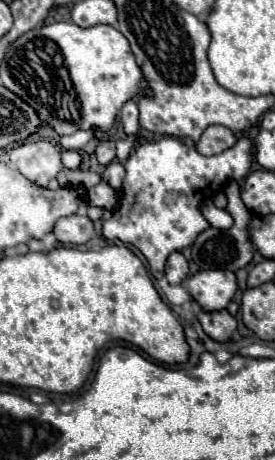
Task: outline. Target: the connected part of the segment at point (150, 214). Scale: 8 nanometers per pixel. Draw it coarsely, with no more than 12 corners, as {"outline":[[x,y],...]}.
{"outline":[[175,137],[125,161],[109,241],[161,279],[209,227],[203,199],[243,179],[253,143],[211,157]]}

